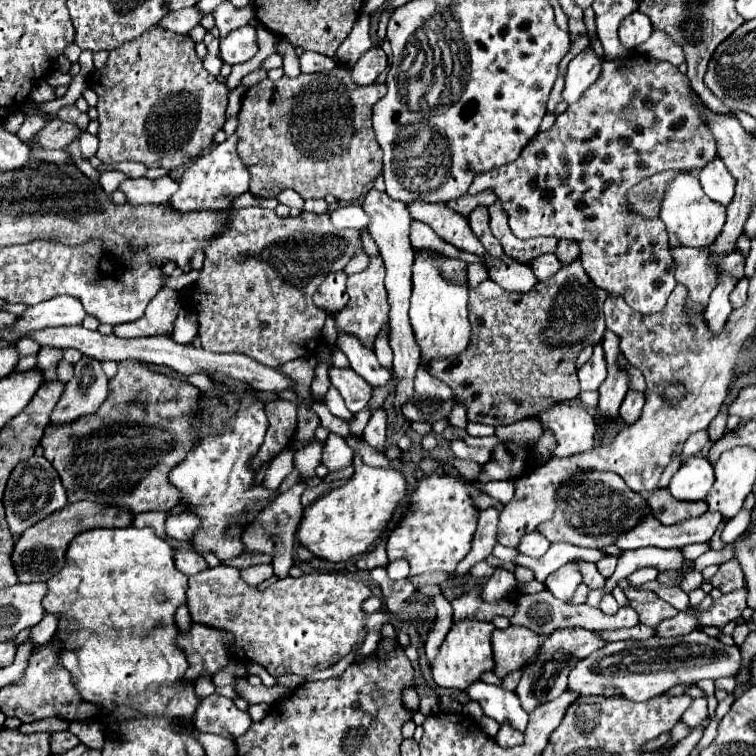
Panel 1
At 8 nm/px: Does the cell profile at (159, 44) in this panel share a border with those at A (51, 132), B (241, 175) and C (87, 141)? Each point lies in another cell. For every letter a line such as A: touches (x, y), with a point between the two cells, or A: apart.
A: apart
B: touches (201, 155)
C: touches (97, 144)

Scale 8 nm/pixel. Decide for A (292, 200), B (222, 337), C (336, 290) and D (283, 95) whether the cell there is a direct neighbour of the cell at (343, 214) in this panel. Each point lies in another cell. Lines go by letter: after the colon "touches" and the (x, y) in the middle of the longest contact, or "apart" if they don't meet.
A: apart
B: touches (342, 228)
C: apart
D: touches (347, 202)

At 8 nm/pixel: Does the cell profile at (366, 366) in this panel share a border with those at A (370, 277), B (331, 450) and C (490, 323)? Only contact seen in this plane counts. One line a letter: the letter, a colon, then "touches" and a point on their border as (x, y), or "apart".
A: touches (356, 337)
B: apart
C: apart

